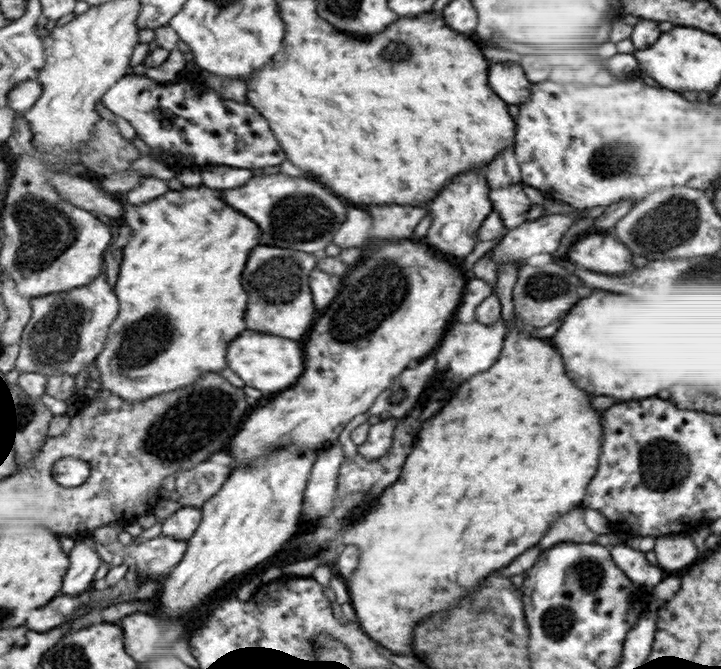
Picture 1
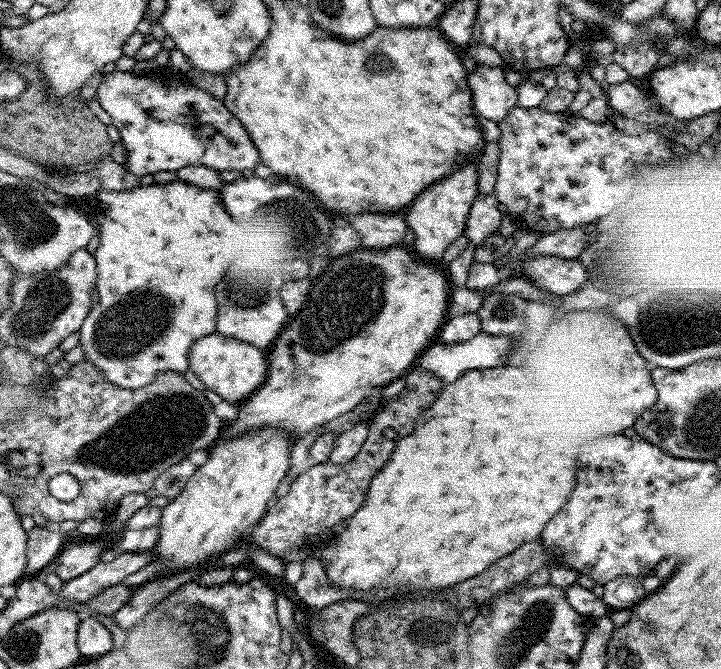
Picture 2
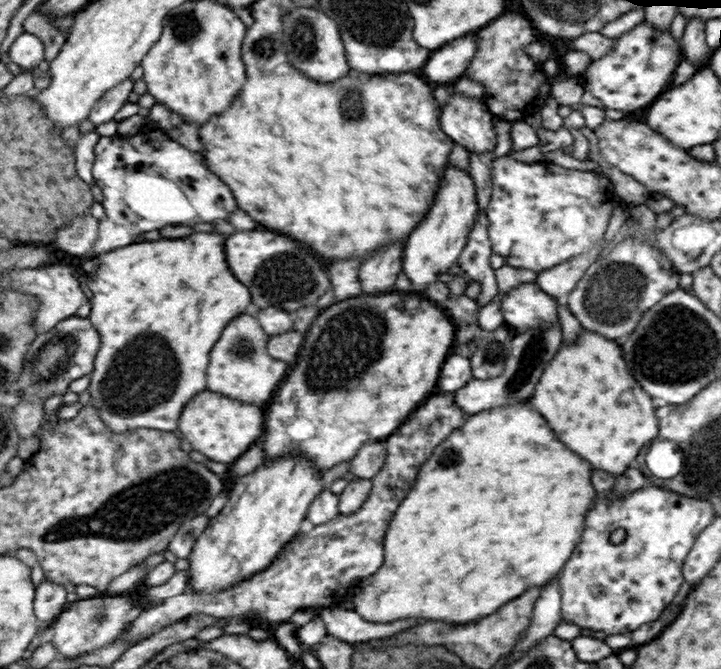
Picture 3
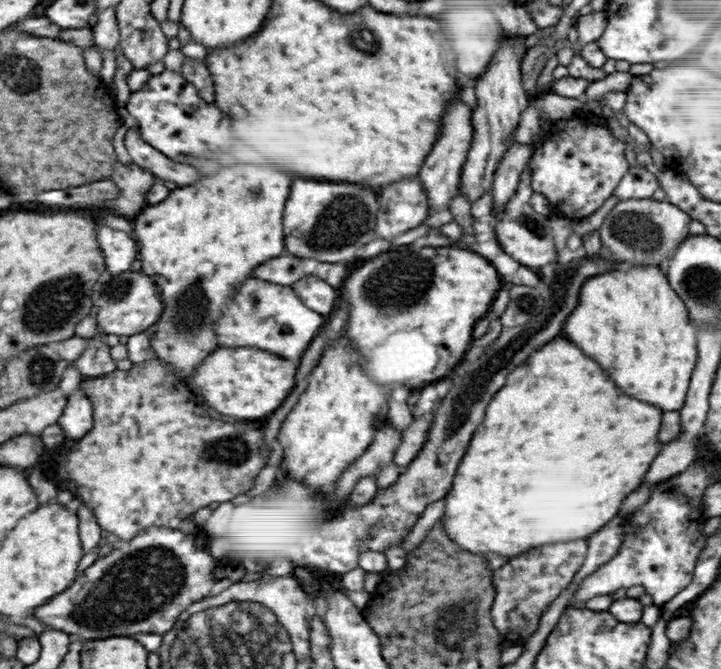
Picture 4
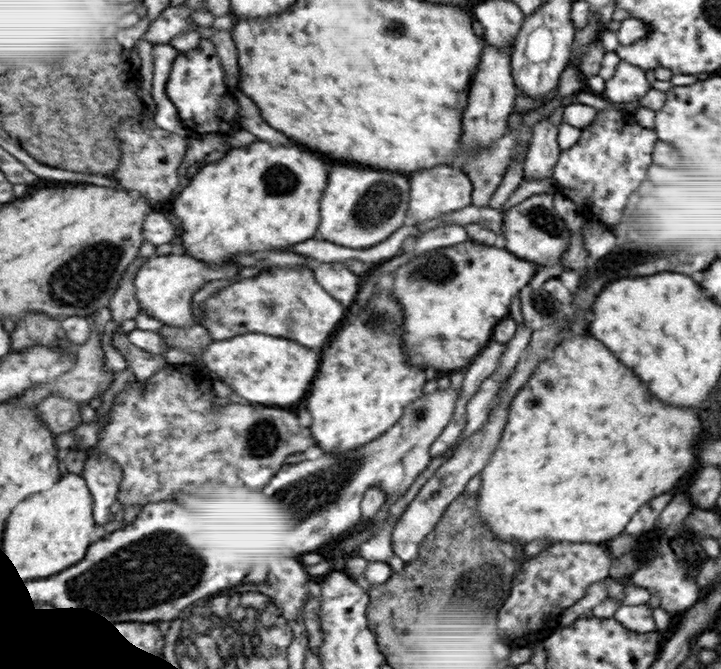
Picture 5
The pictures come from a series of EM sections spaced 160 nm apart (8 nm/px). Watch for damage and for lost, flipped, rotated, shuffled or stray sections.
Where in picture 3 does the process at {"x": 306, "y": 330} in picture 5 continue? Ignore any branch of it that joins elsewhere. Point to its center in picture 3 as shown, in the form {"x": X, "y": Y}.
{"x": 242, "y": 369}

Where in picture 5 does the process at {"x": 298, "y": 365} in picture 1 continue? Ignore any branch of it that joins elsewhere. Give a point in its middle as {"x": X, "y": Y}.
{"x": 263, "y": 369}

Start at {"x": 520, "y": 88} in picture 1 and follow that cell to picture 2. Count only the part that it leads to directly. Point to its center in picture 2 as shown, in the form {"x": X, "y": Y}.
{"x": 493, "y": 98}

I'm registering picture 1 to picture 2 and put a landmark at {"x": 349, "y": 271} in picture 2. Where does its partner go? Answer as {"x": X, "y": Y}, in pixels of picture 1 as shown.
{"x": 373, "y": 254}

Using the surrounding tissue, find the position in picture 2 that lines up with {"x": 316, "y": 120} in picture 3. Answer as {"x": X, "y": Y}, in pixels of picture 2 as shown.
{"x": 331, "y": 63}

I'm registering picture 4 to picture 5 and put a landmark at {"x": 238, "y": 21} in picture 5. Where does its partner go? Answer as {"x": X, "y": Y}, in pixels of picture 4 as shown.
{"x": 199, "y": 33}

